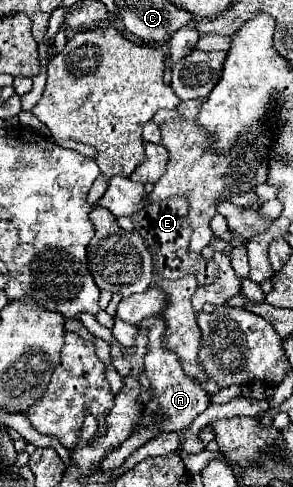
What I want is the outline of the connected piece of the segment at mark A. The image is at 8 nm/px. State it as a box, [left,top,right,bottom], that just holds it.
[138,316,210,432]

